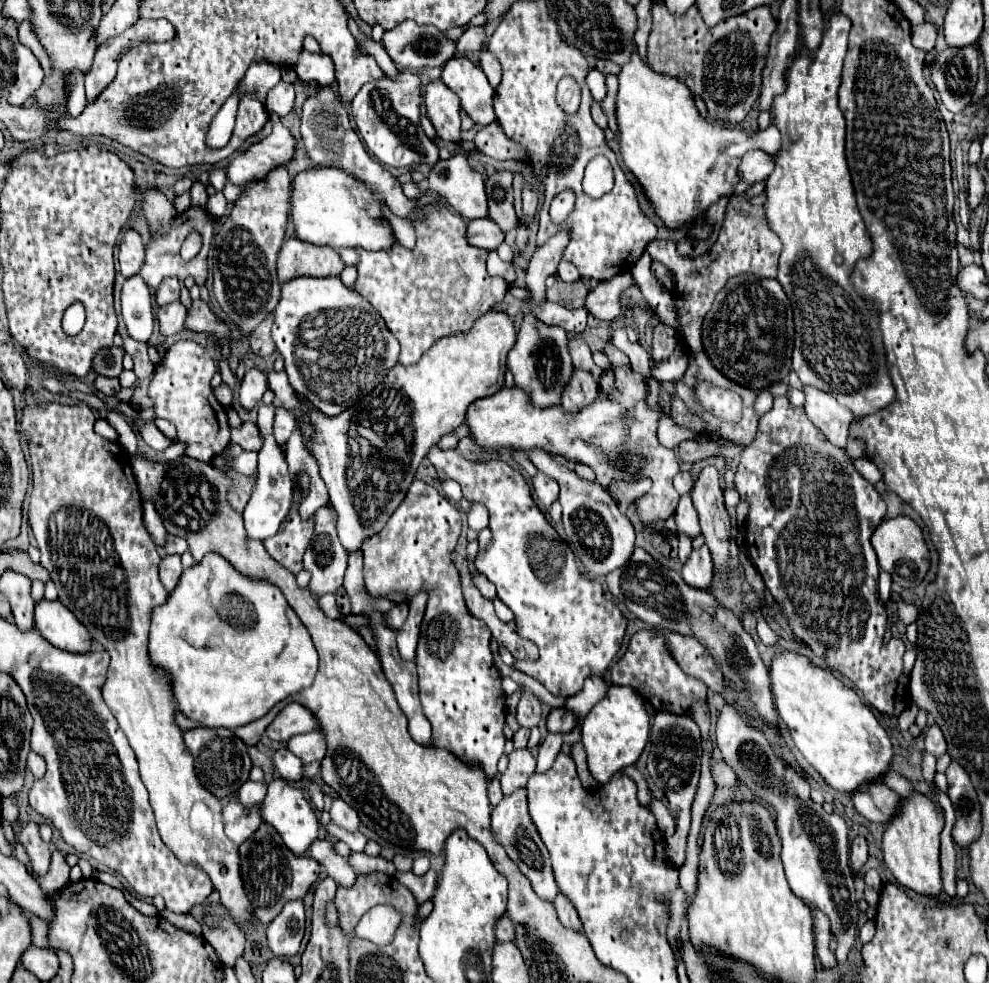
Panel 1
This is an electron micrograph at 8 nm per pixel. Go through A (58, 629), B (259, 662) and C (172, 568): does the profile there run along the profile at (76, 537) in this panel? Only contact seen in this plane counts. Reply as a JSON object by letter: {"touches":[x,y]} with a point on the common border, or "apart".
{"A":{"touches":[76,618]},"B":{"touches":[150,660]},"C":{"touches":[160,578]}}

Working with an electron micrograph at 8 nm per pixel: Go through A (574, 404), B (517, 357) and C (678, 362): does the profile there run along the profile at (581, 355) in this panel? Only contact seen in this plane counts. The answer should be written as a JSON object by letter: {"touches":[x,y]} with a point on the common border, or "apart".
{"A":{"touches":[587,372]},"B":{"touches":[570,351]},"C":"apart"}

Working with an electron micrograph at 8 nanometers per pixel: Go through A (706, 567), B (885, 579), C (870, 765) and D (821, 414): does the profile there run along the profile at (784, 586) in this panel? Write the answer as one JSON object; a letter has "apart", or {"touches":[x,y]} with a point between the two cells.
{"A":"apart","B":{"touches":[878,588]},"C":{"touches":[862,697]},"D":{"touches":[819,431]}}

